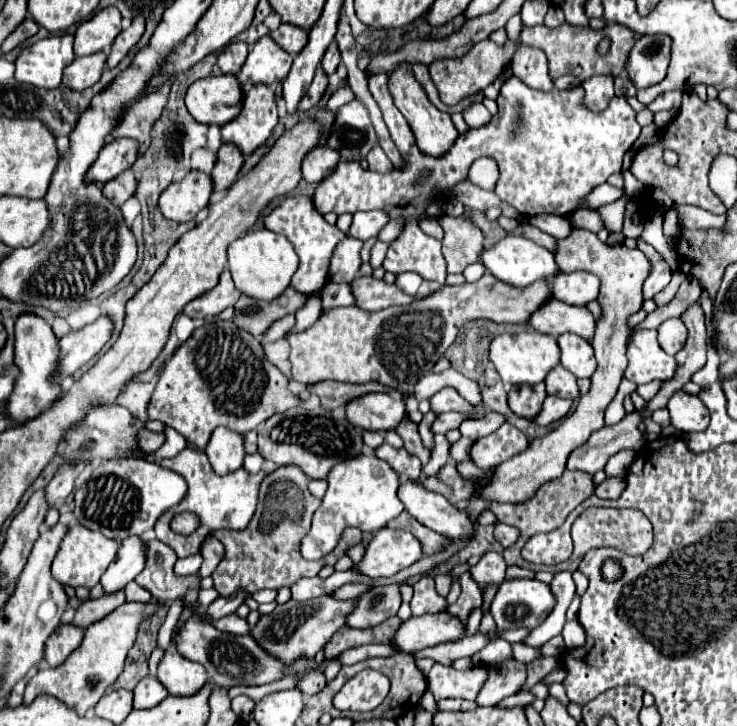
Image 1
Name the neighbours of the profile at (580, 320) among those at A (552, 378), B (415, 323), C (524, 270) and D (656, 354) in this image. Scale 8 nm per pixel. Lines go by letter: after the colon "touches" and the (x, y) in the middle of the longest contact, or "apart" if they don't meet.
A: apart
B: touches (537, 310)
C: apart
D: apart

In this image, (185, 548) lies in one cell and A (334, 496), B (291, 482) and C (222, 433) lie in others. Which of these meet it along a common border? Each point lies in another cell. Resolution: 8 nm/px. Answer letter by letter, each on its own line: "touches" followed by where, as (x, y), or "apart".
A: apart
B: touches (251, 517)
C: touches (213, 469)

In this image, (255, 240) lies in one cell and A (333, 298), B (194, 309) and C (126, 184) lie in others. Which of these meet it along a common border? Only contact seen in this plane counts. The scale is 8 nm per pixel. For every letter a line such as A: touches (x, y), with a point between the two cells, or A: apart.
A: apart
B: touches (233, 281)
C: apart

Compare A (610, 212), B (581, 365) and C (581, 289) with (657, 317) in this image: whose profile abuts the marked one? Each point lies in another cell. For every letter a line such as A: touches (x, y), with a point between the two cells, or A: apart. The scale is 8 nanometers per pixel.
A: apart
B: apart
C: apart

